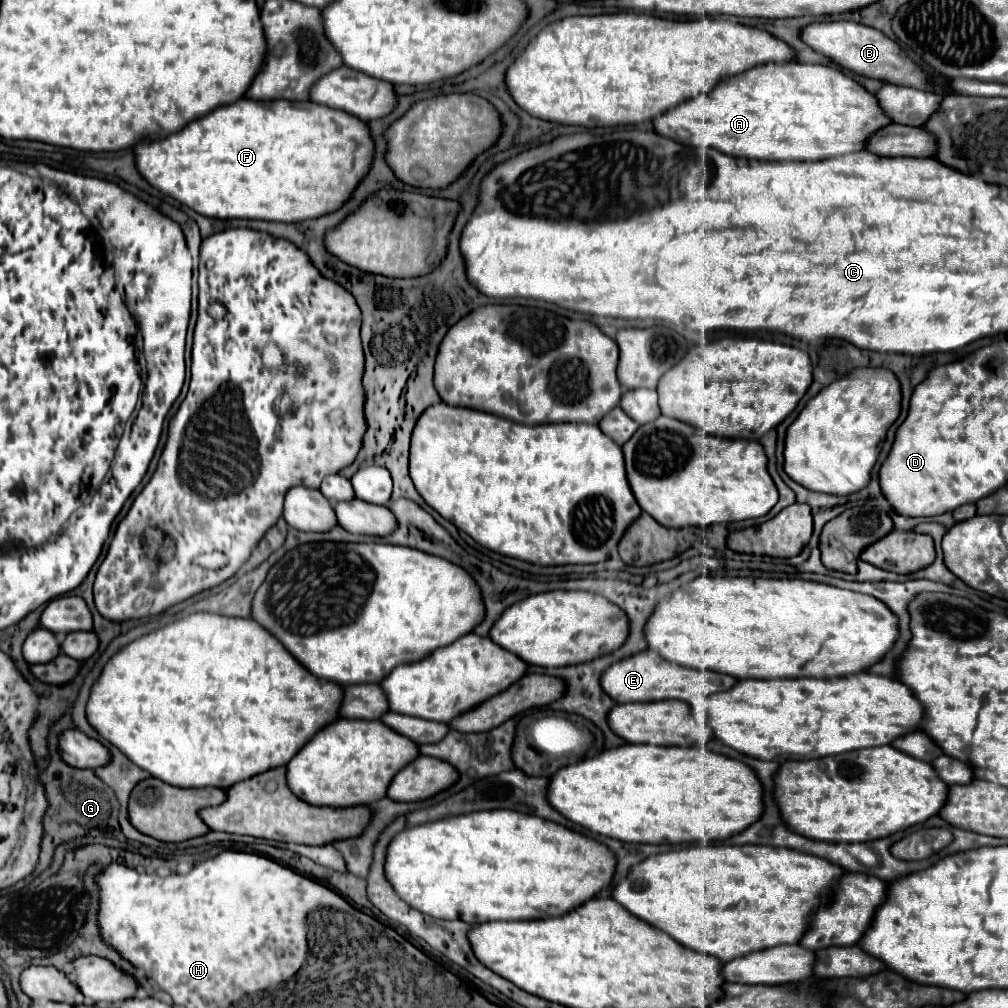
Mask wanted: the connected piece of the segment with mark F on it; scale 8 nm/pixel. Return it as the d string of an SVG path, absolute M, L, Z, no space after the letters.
M240 98L232 104L226 104L226 106L220 106L216 108L214 112L198 118L198 120L192 120L188 126L184 126L182 130L162 138L162 140L140 140L138 146L132 148L134 150L134 160L136 160L136 170L138 174L156 190L160 190L162 194L166 196L172 196L174 200L178 200L180 204L196 210L198 214L202 216L208 216L208 218L220 218L220 220L226 220L226 218L246 218L246 220L274 220L274 222L302 222L302 220L308 220L308 218L318 218L320 214L328 214L328 212L334 212L338 210L352 194L352 190L356 188L356 184L360 182L360 178L368 172L370 168L370 162L372 162L372 150L374 150L374 144L368 136L368 126L342 112L342 110L334 110L334 108L328 108L328 106L322 106L322 104L314 104L314 102L290 102L290 100L272 100L272 102L260 102L260 100L250 100L250 98Z

